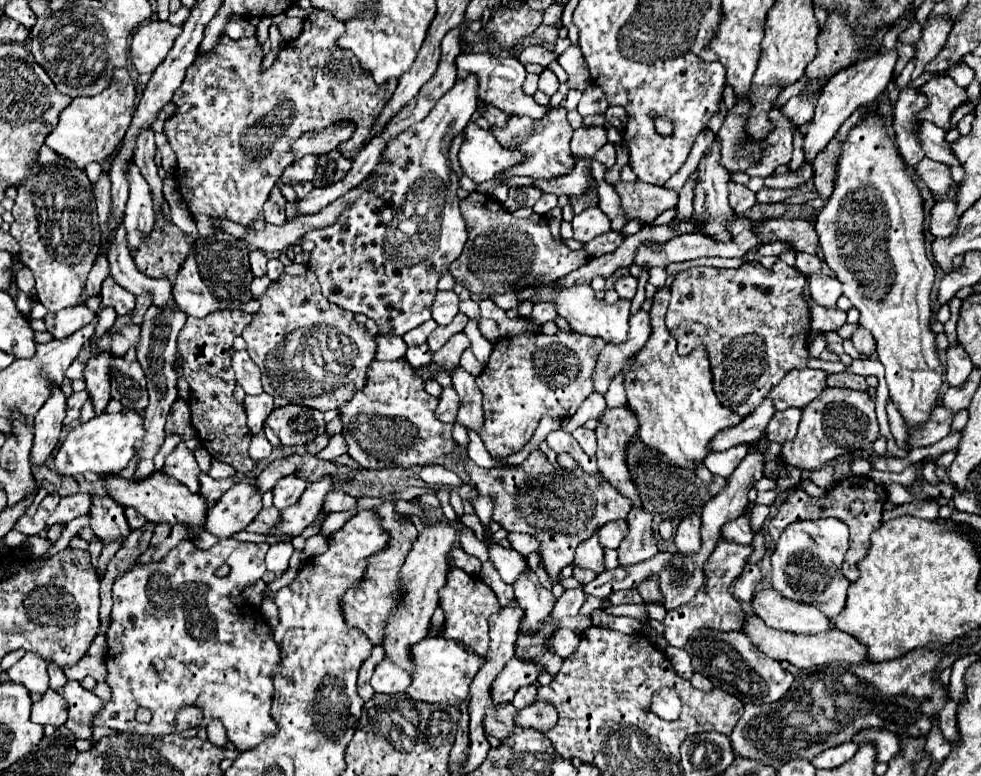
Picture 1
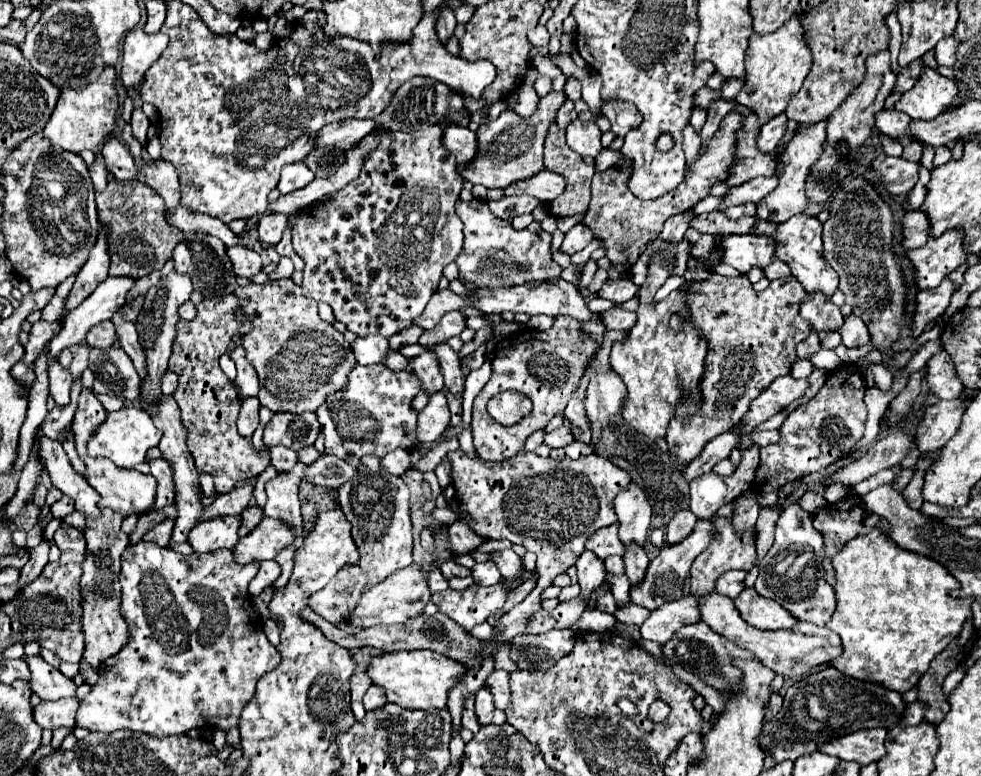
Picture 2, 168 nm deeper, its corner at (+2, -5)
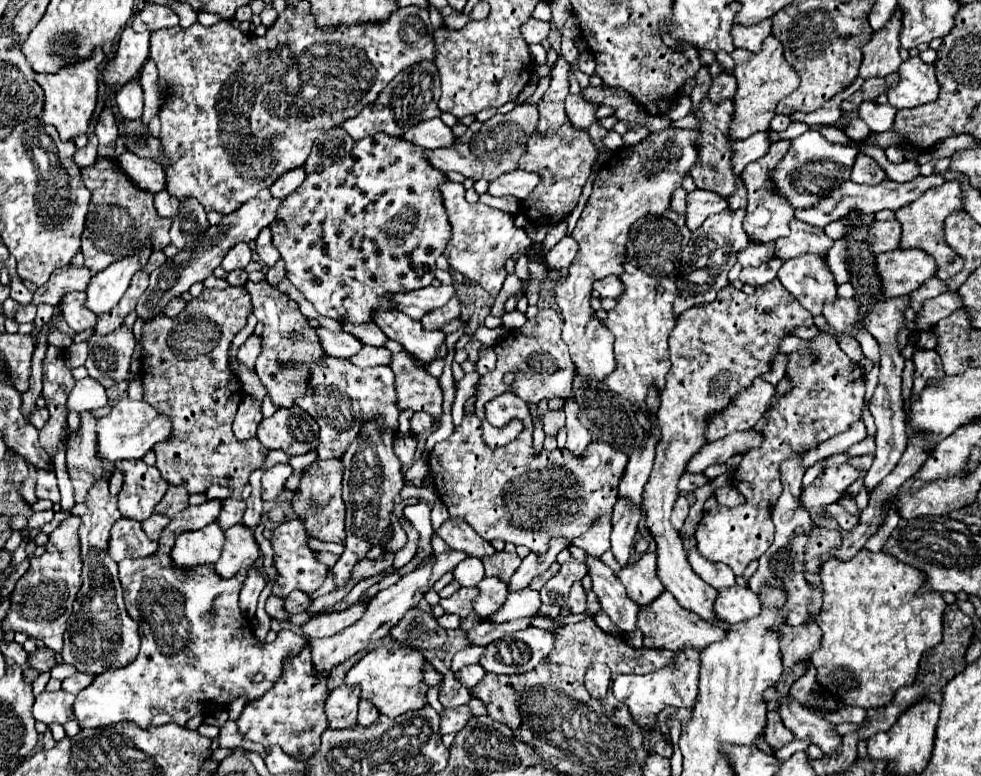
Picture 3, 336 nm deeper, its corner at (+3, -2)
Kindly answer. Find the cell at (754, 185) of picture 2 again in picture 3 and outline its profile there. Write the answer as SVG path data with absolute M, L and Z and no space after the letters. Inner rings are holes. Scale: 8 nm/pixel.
M694 190L686 194L686 226L694 232L698 224L702 224L710 214L718 214L726 210L728 204L724 198L718 198L716 194L710 194L706 190Z

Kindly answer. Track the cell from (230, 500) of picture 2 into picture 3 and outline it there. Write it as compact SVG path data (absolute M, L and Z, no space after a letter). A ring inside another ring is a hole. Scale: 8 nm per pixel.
M208 500L200 506L188 506L184 512L170 518L170 524L162 530L160 540L158 540L160 544L158 554L170 554L178 534L186 530L200 530L202 526L214 522L218 512L220 512L220 500Z

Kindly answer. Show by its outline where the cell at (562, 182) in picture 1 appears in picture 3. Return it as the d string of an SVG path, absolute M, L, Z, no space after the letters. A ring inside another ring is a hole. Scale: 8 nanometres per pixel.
M514 170L492 180L488 184L488 194L490 196L514 196L520 200L520 198L526 198L530 190L534 190L536 182L538 182L538 174Z

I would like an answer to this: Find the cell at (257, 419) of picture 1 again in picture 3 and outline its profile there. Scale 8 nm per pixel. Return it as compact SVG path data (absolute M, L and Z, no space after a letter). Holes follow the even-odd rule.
M246 398L246 400L240 402L236 420L232 424L234 436L238 440L248 440L248 438L254 438L256 436L256 428L262 422L260 406L262 406L262 402L260 400L254 400L254 398Z

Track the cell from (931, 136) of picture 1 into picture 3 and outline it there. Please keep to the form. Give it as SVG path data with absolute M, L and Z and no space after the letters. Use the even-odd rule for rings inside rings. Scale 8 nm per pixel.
M862 102L858 106L858 118L862 118L874 134L888 132L890 126L894 126L894 114L896 110L890 104L882 106L878 102Z

